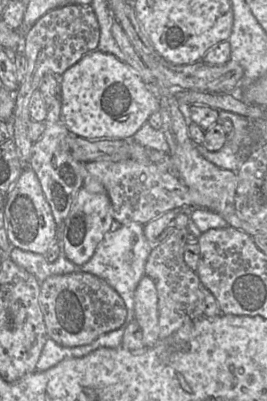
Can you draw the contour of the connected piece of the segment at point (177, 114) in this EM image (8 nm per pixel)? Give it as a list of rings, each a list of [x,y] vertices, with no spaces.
[[[147,84],[147,86],[157,98],[160,98],[159,112],[162,116],[160,131],[163,132],[169,145],[168,154],[176,166],[178,177],[192,190],[192,207],[207,209],[217,214],[234,212],[234,209],[236,209],[234,200],[237,188],[237,174],[215,166],[198,152],[197,145],[192,141],[188,133],[188,118],[181,112],[175,97],[176,92],[184,90],[179,87],[165,87],[157,84]]]

